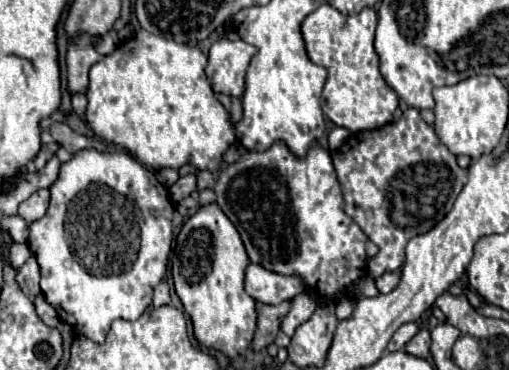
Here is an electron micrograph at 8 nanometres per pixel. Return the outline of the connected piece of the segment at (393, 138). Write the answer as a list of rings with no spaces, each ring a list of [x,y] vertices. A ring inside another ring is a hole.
[[[407,108],[397,122],[385,124],[383,128],[351,134],[351,138],[333,154],[333,164],[343,188],[347,214],[361,226],[365,236],[379,246],[377,256],[369,260],[367,272],[371,278],[379,278],[385,272],[395,272],[403,266],[407,242],[413,236],[429,232],[447,216],[467,178],[467,170],[457,166],[455,156],[413,108]]]

